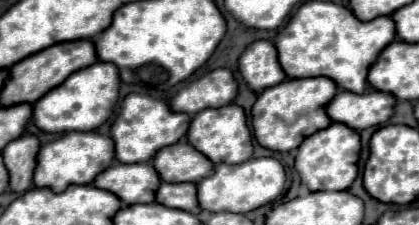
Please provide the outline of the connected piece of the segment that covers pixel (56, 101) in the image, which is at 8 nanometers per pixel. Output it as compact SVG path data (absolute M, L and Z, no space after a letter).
M97 61L85 69L79 69L77 73L71 73L59 87L51 89L37 103L33 103L33 121L47 133L93 131L111 117L119 99L119 83L121 79L117 65Z

